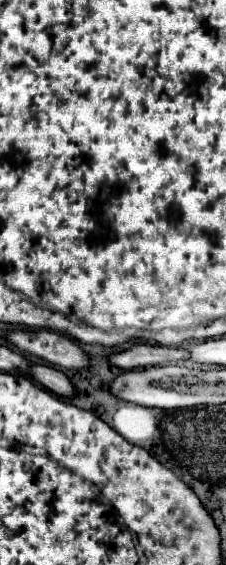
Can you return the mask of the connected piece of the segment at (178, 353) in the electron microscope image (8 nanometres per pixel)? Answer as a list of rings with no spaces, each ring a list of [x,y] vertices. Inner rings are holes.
[[[135,342],[125,350],[109,354],[107,362],[121,370],[133,370],[133,368],[143,368],[143,366],[179,362],[185,358],[187,358],[187,354],[181,348],[157,346],[157,344],[149,344],[149,342]]]

